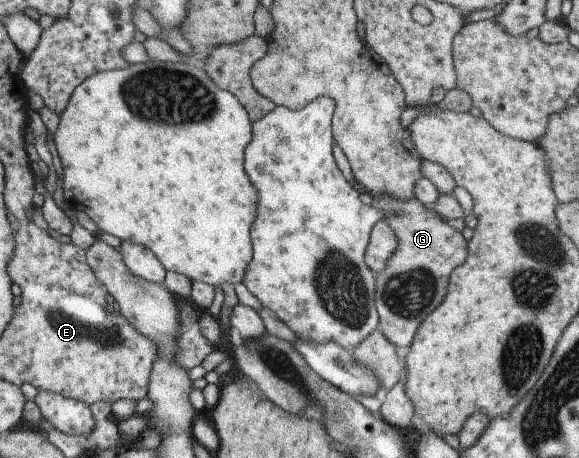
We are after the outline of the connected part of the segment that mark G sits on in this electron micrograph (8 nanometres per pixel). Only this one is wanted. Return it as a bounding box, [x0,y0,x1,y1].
[372,196,470,348]

